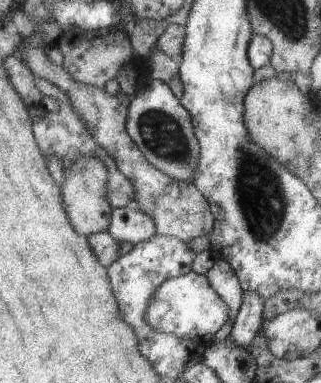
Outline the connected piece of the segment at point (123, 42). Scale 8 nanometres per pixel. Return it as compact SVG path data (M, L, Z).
M71 25L68 31L63 32L55 43L64 57L62 67L66 71L70 71L80 83L86 85L94 85L105 89L106 85L118 77L118 73L122 71L122 67L128 67L130 63L137 67L137 75L135 78L136 91L140 91L147 87L148 81L151 79L151 68L149 61L152 57L152 48L146 56L134 56L134 47L132 47L132 39L128 35L128 31L120 33L116 28L102 28L101 30L80 29Z

